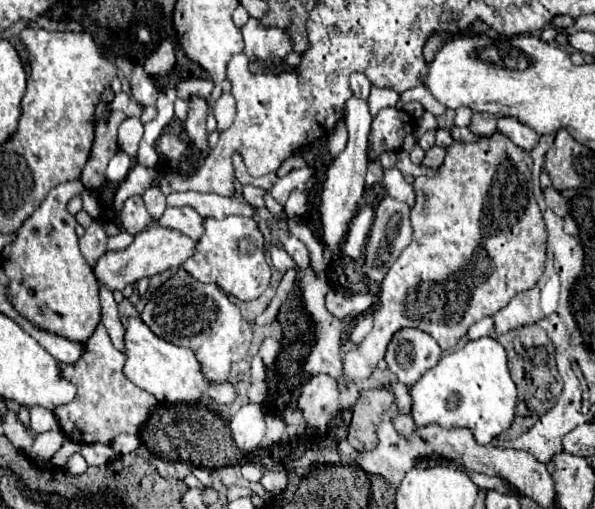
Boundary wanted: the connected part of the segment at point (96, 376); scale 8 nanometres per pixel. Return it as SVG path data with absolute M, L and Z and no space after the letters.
M102 323L86 341L86 351L80 361L60 367L62 375L78 387L78 393L72 403L54 409L54 415L58 417L64 435L74 443L112 443L120 433L138 433L144 419L152 415L152 407L158 403L152 393L136 387L124 375L124 353L110 343Z

